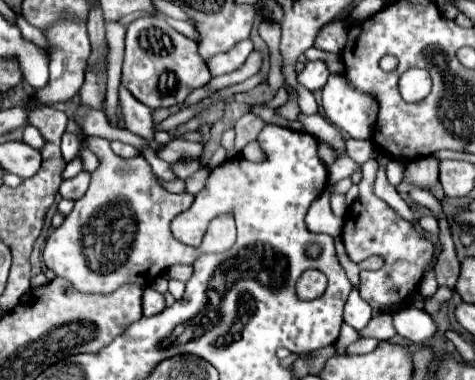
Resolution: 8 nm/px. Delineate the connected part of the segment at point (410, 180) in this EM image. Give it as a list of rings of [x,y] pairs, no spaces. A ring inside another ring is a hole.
[[[424,157],[406,165],[404,181],[396,187],[399,193],[410,193],[410,189],[424,189],[430,191],[436,201],[444,201],[444,189],[438,179],[438,159]]]

